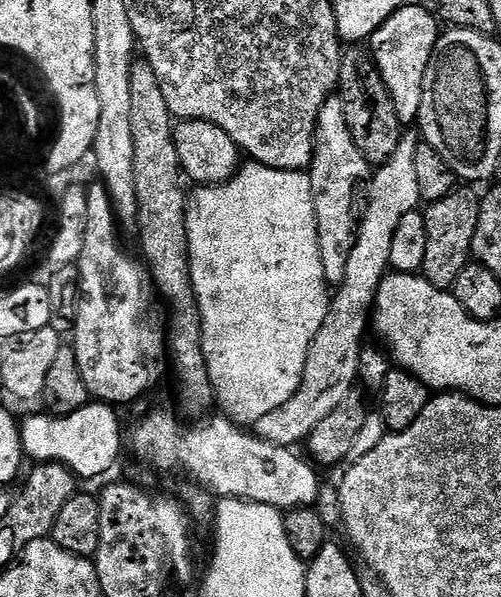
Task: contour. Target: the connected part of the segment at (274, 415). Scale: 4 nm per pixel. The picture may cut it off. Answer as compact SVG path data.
M414 131L403 132L396 151L392 151L392 159L373 170L368 182L370 202L365 202L364 212L358 223L356 247L352 247L352 255L348 255L348 268L344 271L344 279L337 286L330 298L328 315L324 315L324 323L320 331L316 331L316 339L308 347L308 363L306 373L302 377L300 387L284 407L276 407L276 411L268 411L264 419L252 426L253 432L273 445L298 447L306 438L316 431L317 425L344 400L344 395L355 392L359 384L358 368L360 355L364 348L362 340L366 337L366 329L371 328L374 301L378 297L378 288L390 269L392 255L392 239L396 236L396 227L404 215L415 212L419 208L422 196L420 183L416 183L416 151L420 137Z

